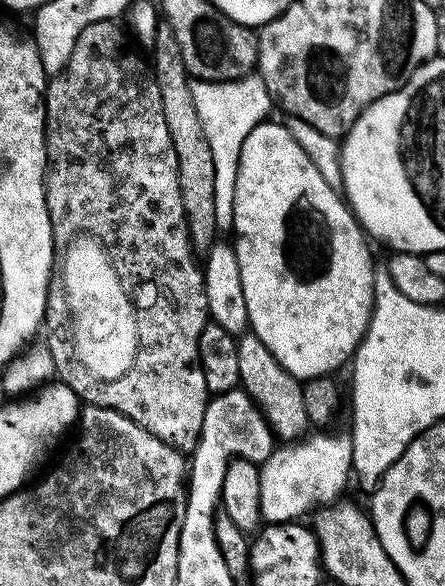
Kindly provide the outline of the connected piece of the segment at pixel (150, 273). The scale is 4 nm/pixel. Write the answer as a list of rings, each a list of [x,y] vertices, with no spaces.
[[[116,19],[92,22],[87,26],[75,42],[75,50],[65,64],[62,72],[56,73],[48,81],[45,90],[45,201],[51,218],[51,226],[57,224],[57,236],[65,240],[73,228],[89,228],[89,232],[97,232],[105,244],[109,244],[109,252],[113,252],[113,260],[117,260],[117,268],[121,268],[121,276],[125,276],[125,284],[129,284],[129,292],[137,296],[137,312],[141,312],[141,336],[145,336],[145,352],[141,352],[141,360],[137,360],[137,368],[125,376],[125,380],[117,380],[117,384],[109,384],[105,392],[85,392],[85,404],[98,404],[104,408],[114,408],[122,412],[131,422],[143,426],[147,434],[159,438],[176,452],[192,454],[197,448],[197,439],[203,430],[203,414],[207,410],[211,394],[207,390],[207,382],[203,382],[203,370],[197,355],[199,354],[199,334],[203,334],[203,326],[210,323],[207,310],[207,290],[205,289],[205,273],[198,257],[195,255],[193,243],[189,241],[187,218],[183,210],[183,194],[179,194],[179,174],[177,173],[177,155],[175,146],[171,146],[171,134],[167,130],[167,122],[163,118],[163,98],[159,94],[159,86],[153,77],[153,69],[129,45],[131,36],[124,27],[119,26]]]

